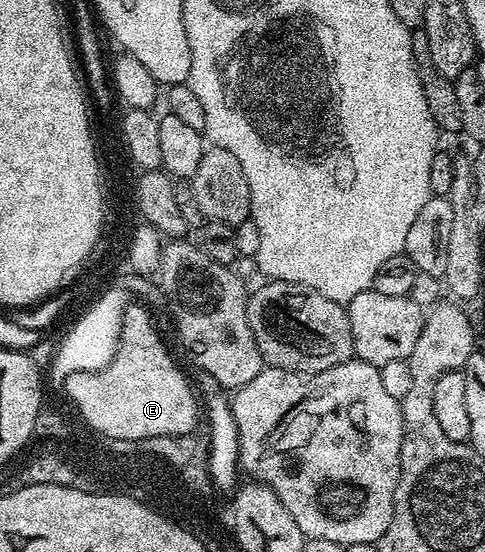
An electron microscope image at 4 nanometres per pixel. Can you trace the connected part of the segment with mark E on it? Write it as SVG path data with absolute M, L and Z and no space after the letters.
M129 303L122 318L120 345L116 347L114 359L98 372L75 372L62 381L66 396L76 397L85 416L97 428L114 436L184 432L198 418L198 408L192 405L197 393L172 361L151 314L143 303Z

